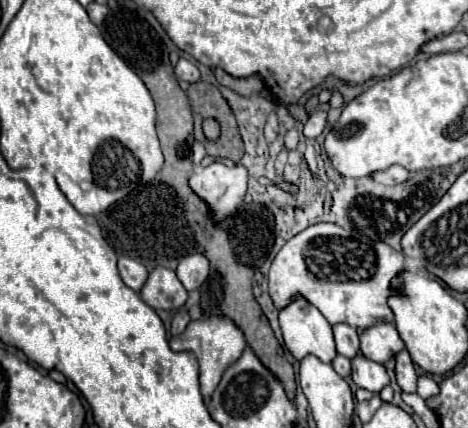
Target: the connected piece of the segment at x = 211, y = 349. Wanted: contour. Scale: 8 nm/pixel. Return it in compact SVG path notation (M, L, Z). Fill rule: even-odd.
M210 315L210 317L204 317L204 319L190 321L188 327L184 329L184 333L174 335L170 339L170 347L174 351L194 351L196 353L198 363L200 363L200 389L202 389L204 399L208 399L214 393L222 373L234 361L238 361L238 357L242 355L242 351L246 347L246 339L244 339L244 333L240 331L240 327L230 317Z

